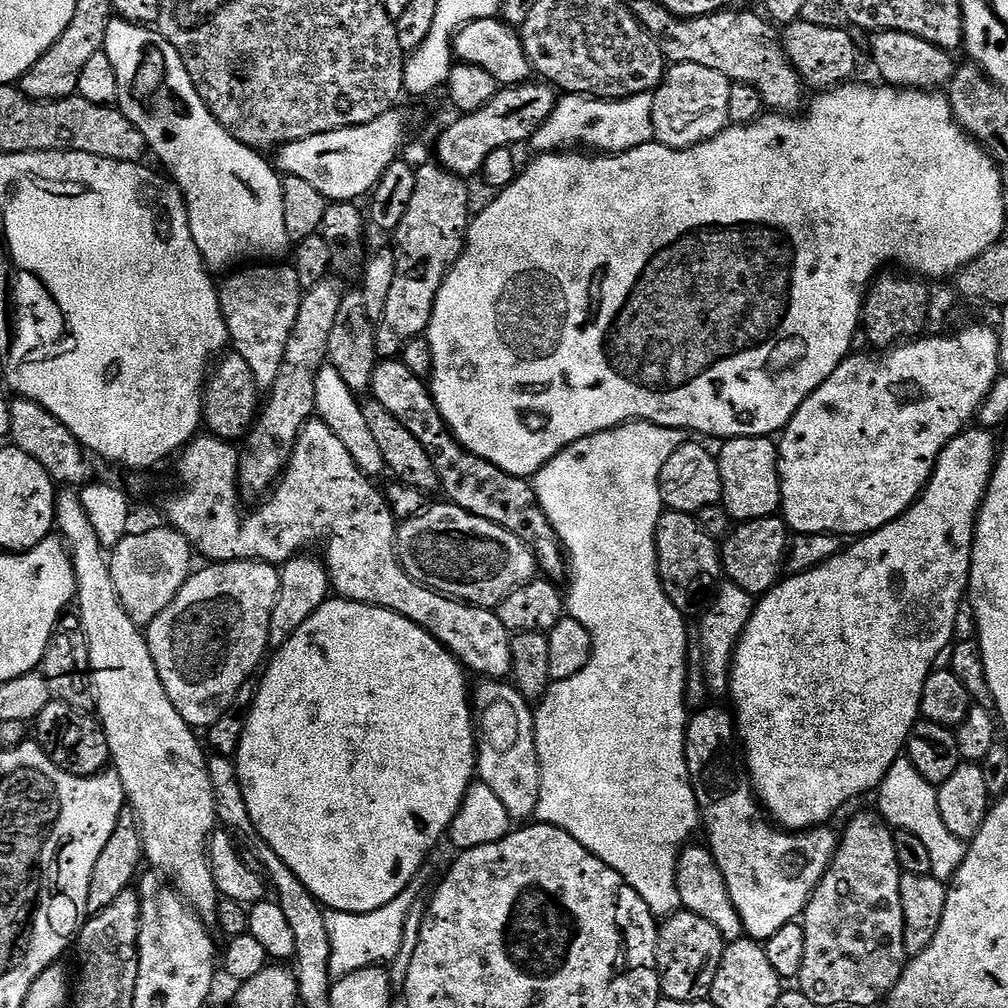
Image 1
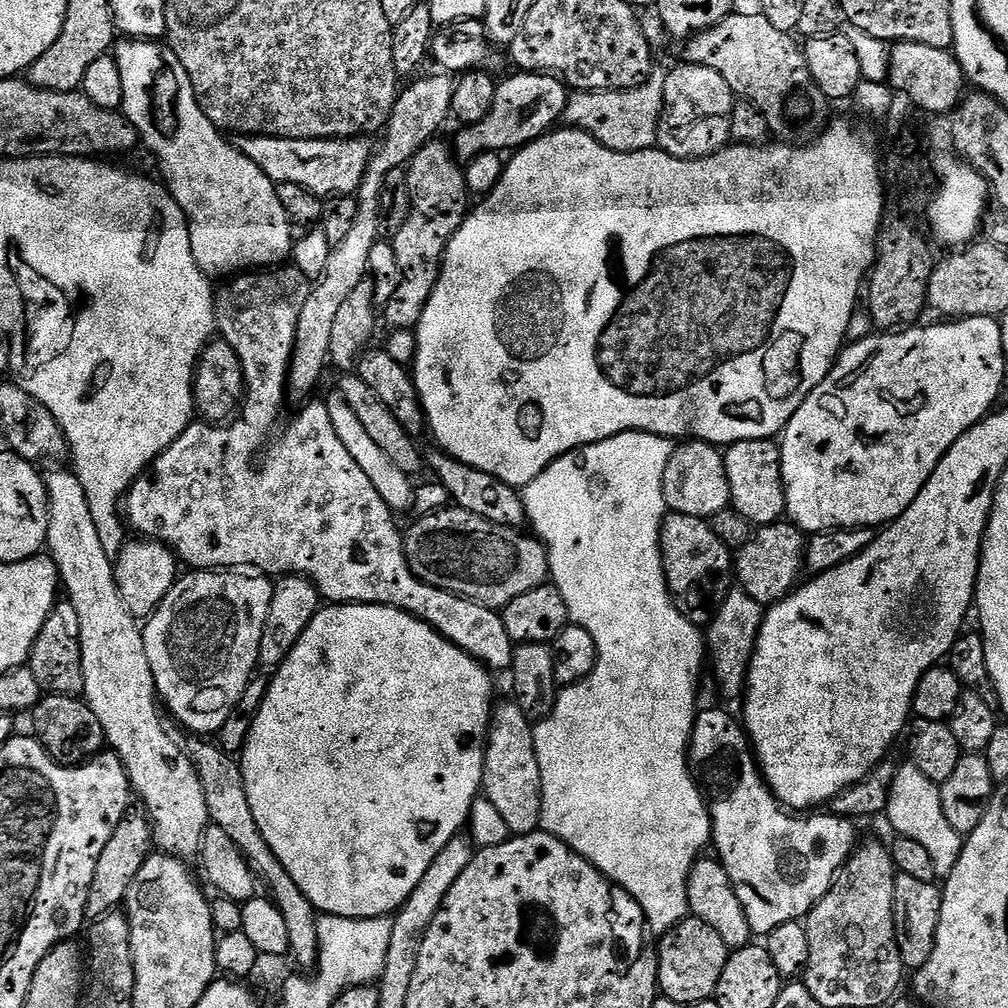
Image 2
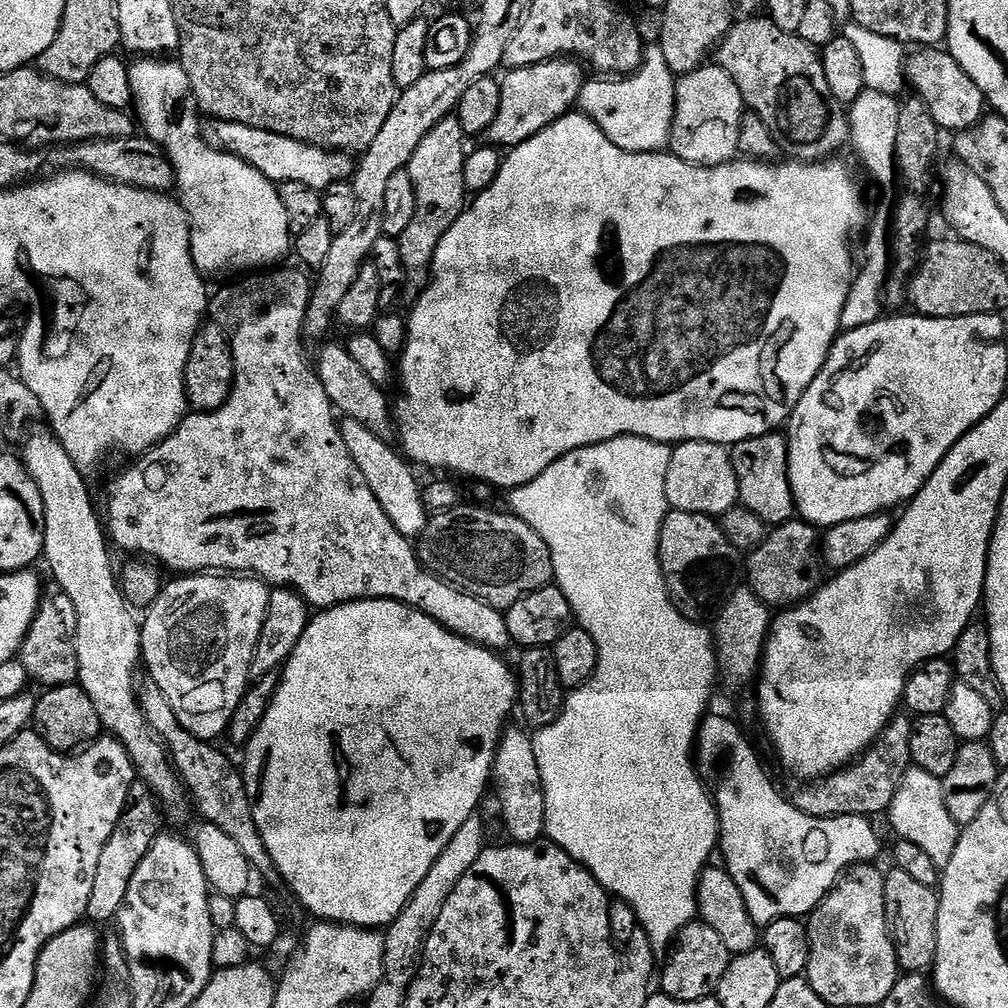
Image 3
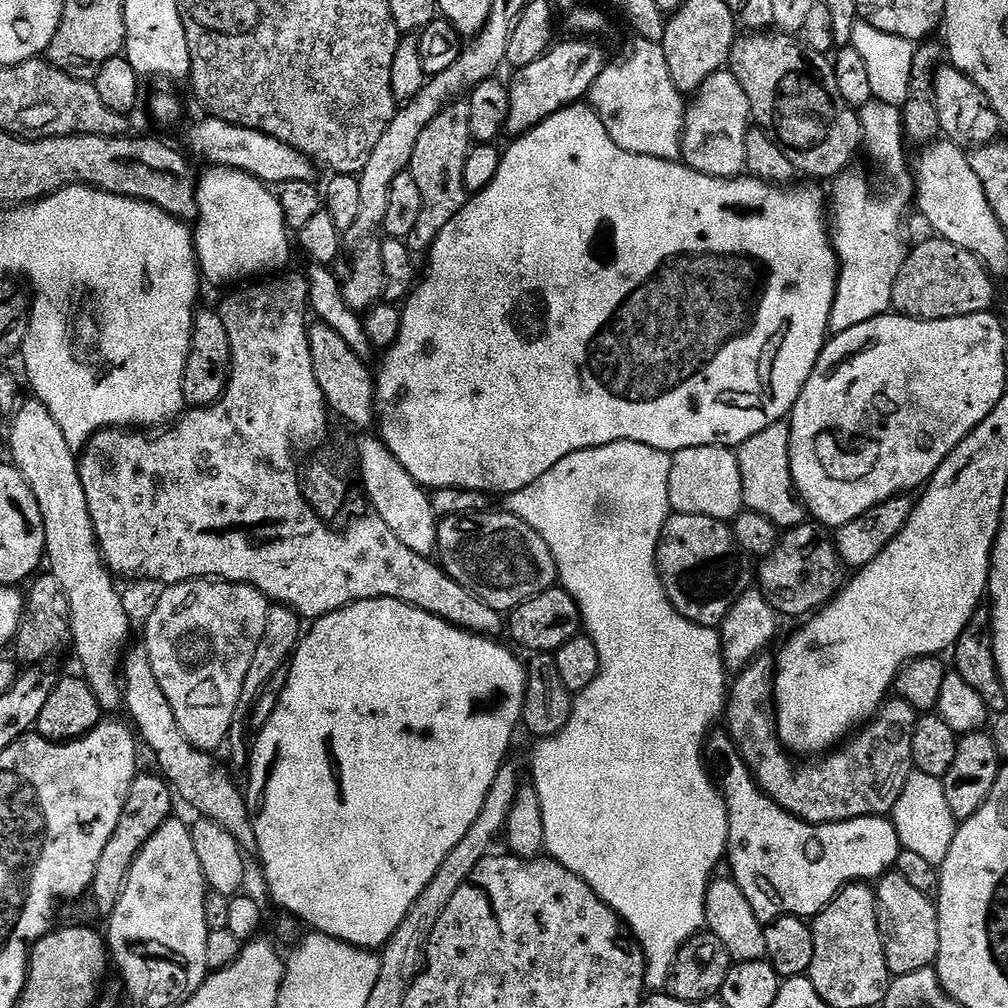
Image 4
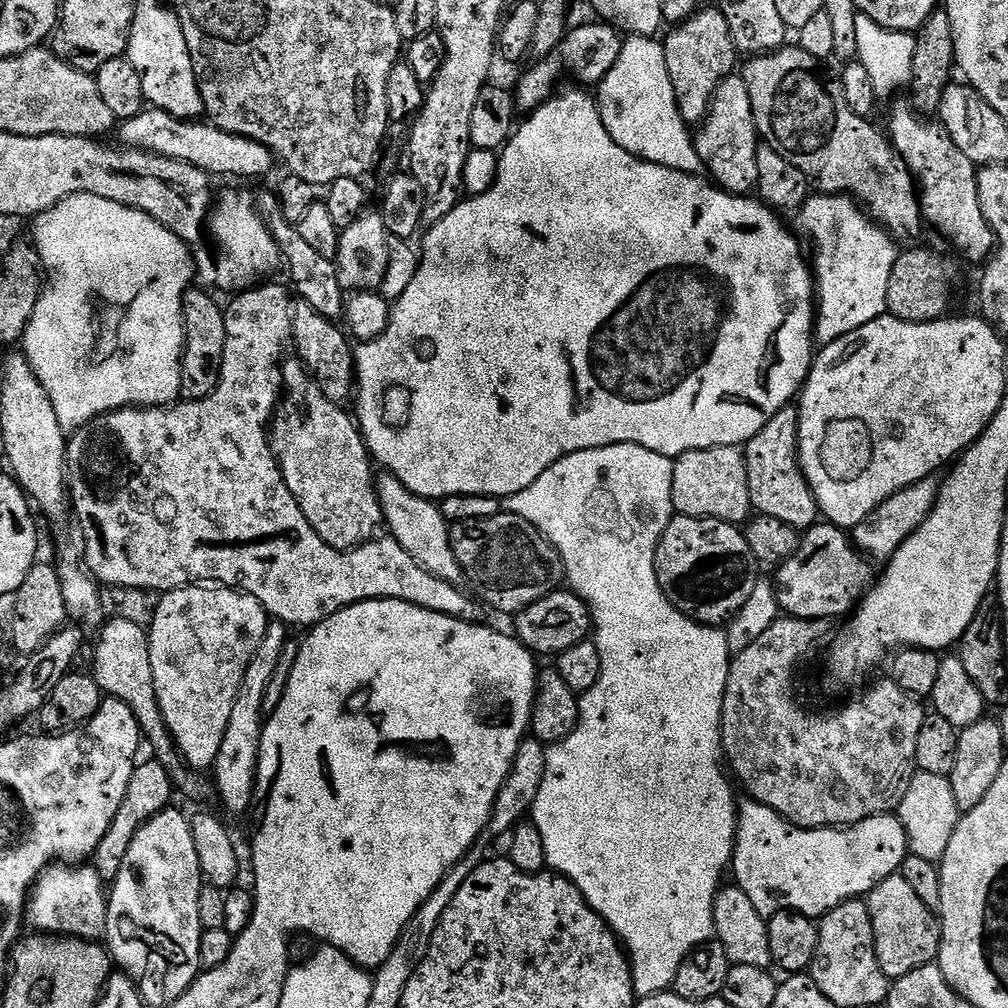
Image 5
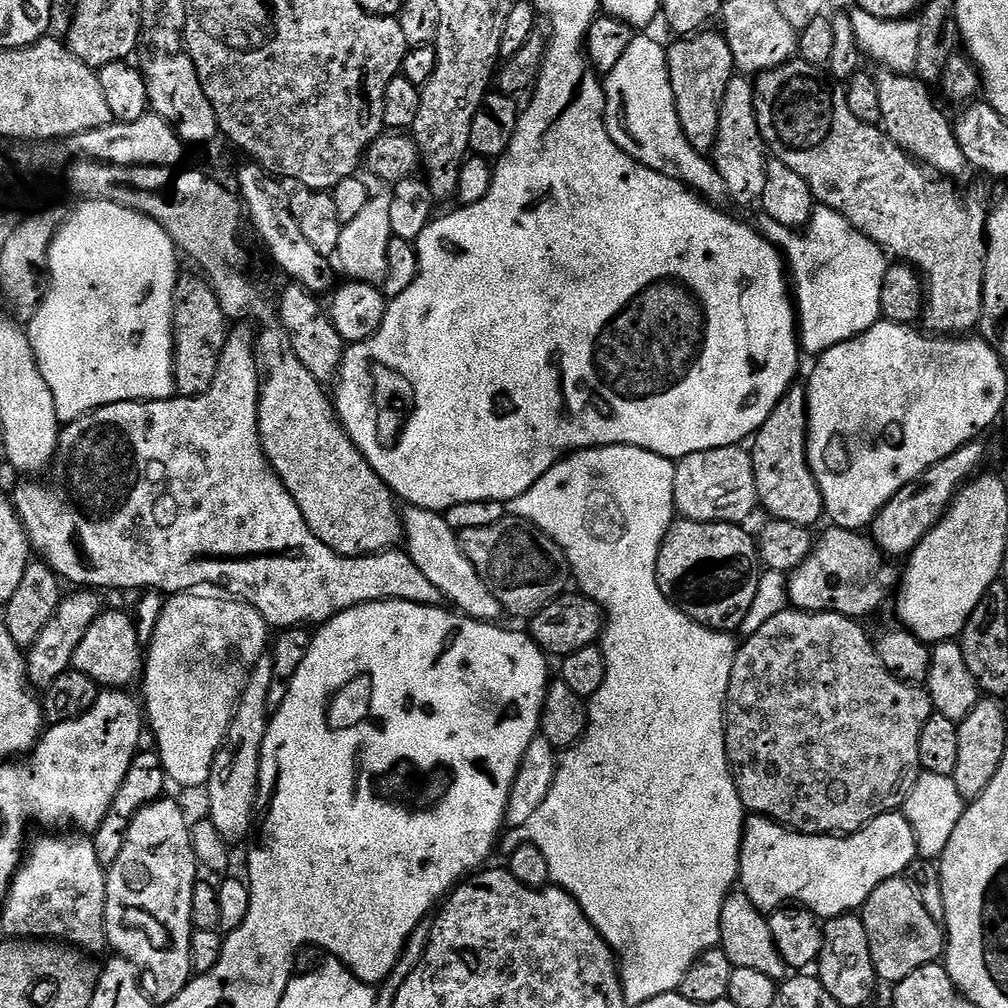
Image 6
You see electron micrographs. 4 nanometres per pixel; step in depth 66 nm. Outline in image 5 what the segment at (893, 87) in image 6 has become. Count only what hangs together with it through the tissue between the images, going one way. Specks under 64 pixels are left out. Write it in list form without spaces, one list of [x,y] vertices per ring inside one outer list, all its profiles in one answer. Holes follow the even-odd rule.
[[[904,98],[891,101],[892,109],[888,112],[886,135],[892,141],[892,147],[895,148],[900,159],[906,162],[906,166],[912,172],[918,185],[918,199],[923,219],[927,223],[929,220],[966,259],[987,261],[994,251],[994,237],[982,214],[982,206],[978,198],[978,182],[976,181],[978,165],[970,162],[970,158],[966,158],[966,154],[962,154],[962,150],[954,146],[954,138],[944,129],[943,124],[927,115],[921,115],[907,99],[900,99]]]

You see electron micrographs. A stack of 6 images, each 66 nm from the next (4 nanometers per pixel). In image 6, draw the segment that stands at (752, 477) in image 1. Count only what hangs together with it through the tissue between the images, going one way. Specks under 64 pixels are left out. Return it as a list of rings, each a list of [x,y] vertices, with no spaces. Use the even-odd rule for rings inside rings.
[[[803,387],[788,389],[751,444],[759,507],[765,508],[771,519],[794,522],[803,528],[812,528],[820,519],[823,521],[826,513],[822,490],[808,465],[808,394]]]

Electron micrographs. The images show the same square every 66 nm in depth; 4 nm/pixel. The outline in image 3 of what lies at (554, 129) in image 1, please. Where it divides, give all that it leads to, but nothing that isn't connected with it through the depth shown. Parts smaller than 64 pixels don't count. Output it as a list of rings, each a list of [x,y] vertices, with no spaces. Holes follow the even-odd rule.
[[[645,47],[643,65],[634,73],[623,78],[592,79],[584,85],[578,108],[600,127],[614,146],[627,152],[664,152],[669,147],[677,77],[666,66],[666,54],[662,54],[660,47]]]

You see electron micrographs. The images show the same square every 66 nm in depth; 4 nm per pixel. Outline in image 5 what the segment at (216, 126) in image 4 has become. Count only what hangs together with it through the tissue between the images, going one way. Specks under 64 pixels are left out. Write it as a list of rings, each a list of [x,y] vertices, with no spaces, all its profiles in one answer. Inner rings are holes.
[[[149,107],[134,118],[123,121],[119,125],[119,132],[119,143],[123,147],[153,152],[159,156],[174,158],[178,162],[186,162],[190,166],[198,166],[198,170],[207,172],[212,178],[241,176],[244,180],[252,180],[255,176],[266,175],[272,164],[274,165],[271,150],[262,146],[260,142],[254,142],[238,134],[230,134],[211,122],[179,120],[160,108]]]

